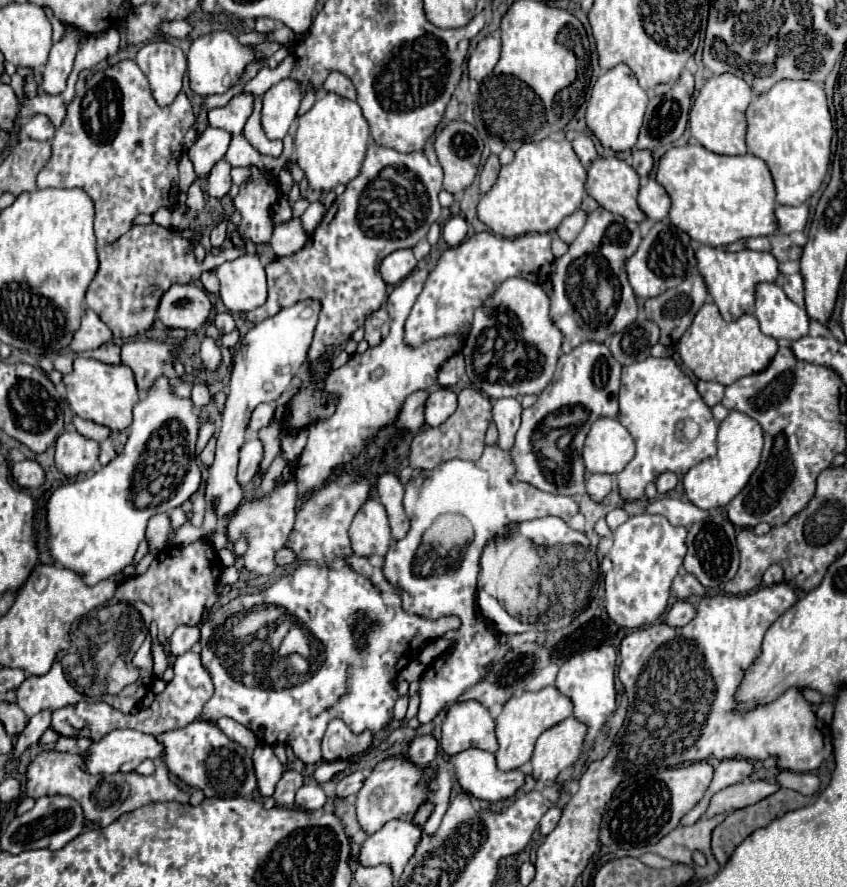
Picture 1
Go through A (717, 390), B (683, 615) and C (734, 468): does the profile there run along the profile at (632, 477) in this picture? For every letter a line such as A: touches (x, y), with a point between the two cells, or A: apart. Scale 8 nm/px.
A: touches (701, 397)
B: apart
C: touches (706, 457)

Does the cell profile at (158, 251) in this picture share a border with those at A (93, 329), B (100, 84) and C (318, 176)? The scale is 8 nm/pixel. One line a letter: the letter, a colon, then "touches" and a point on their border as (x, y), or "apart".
A: touches (102, 322)
B: touches (116, 239)
C: apart

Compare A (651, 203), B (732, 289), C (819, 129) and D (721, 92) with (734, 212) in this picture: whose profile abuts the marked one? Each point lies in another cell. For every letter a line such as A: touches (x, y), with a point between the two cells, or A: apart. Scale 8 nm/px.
A: touches (667, 193)
B: touches (710, 246)
C: touches (769, 171)
D: touches (717, 153)

